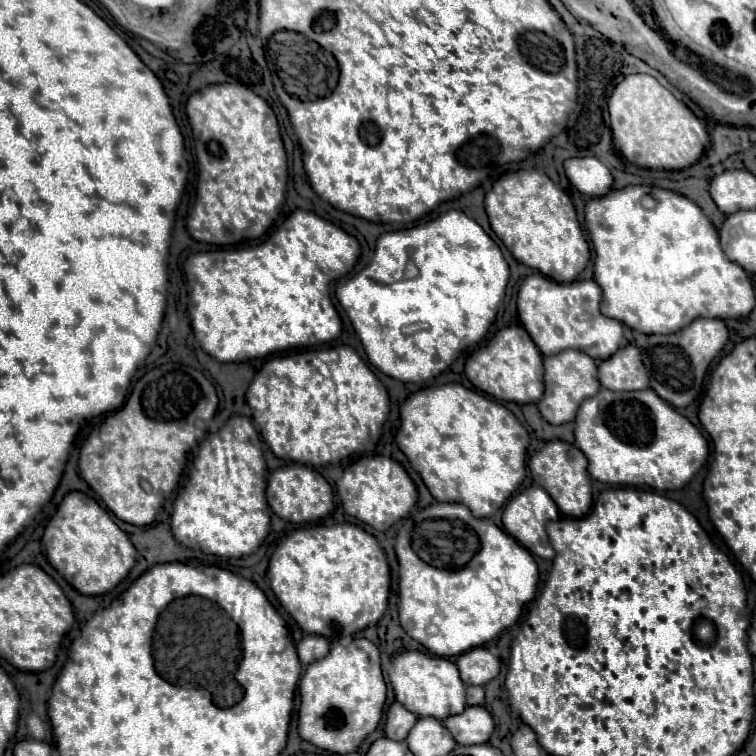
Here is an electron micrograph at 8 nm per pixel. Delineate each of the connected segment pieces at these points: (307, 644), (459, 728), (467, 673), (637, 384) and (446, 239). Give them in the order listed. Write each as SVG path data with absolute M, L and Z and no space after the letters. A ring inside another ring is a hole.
M305 635L297 645L297 653L301 663L309 665L329 653L329 641L323 635Z
M467 705L463 713L449 715L443 725L447 725L459 745L487 743L495 727L493 717L483 705Z
M475 647L459 655L457 667L465 685L485 685L499 675L499 659L485 647Z
M629 343L609 359L599 361L599 381L601 387L611 391L647 389L649 375L641 361L641 349Z
M455 209L443 213L441 217L437 217L433 221L427 221L427 223L421 223L421 225L415 225L415 227L409 227L409 229L385 233L385 235L379 237L377 242L370 264L356 275L340 280L337 289L335 289L335 295L337 295L339 303L343 305L343 309L347 311L347 315L349 315L357 335L359 335L359 339L361 339L361 343L365 347L365 353L367 353L373 367L377 367L381 373L385 373L385 375L389 375L393 379L399 379L399 381L419 383L419 381L433 379L439 373L443 373L443 369L447 369L463 349L467 349L469 345L475 345L475 343L479 343L483 339L483 335L487 333L489 325L493 323L493 319L497 315L499 303L503 301L507 279L509 279L509 265L507 265L499 245L481 229L481 225L475 223L473 219L469 219L463 211L455 211ZM407 265L415 269L413 275L409 275Z

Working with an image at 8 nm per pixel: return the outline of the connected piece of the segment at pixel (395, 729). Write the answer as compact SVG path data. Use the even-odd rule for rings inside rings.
M393 703L387 709L387 719L385 719L385 735L395 739L395 741L405 741L407 733L415 725L417 715L405 709L401 703Z

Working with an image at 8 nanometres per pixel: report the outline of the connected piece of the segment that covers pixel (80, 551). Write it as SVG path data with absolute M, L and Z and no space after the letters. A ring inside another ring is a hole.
M71 491L63 497L55 517L45 527L43 547L49 563L83 595L111 591L135 565L135 547L127 533L111 521L109 513L93 497L81 491Z

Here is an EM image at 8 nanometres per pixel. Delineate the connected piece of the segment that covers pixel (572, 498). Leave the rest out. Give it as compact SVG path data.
M549 441L541 451L537 451L529 459L529 469L533 473L533 481L537 485L543 485L547 493L551 493L551 499L559 505L559 511L567 517L583 517L591 509L591 477L587 473L587 457L583 451L565 441Z

